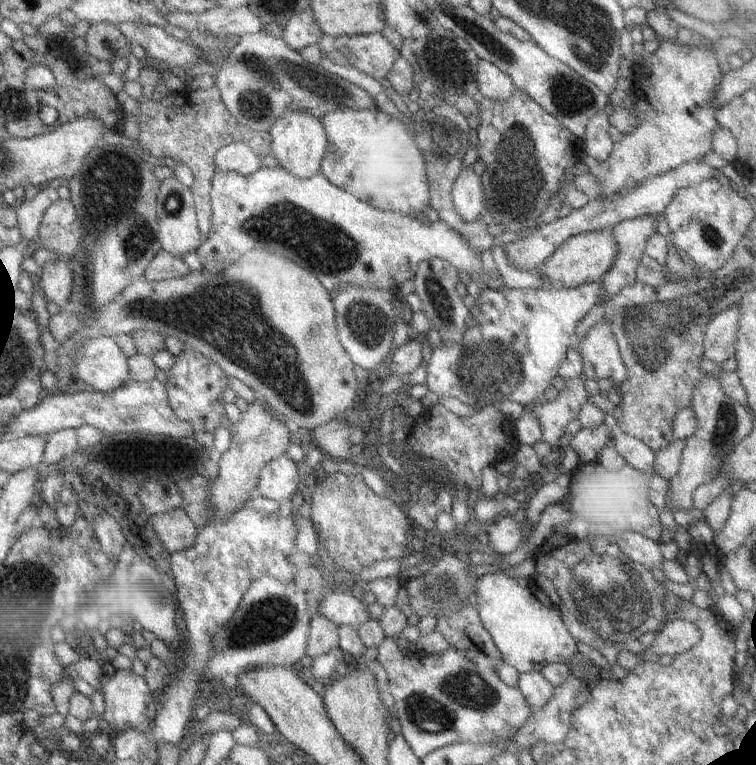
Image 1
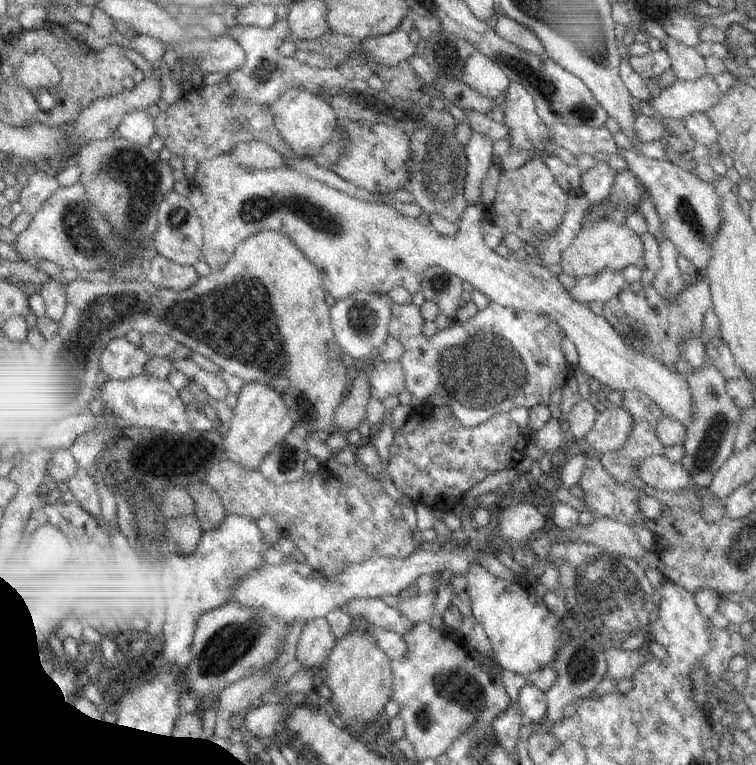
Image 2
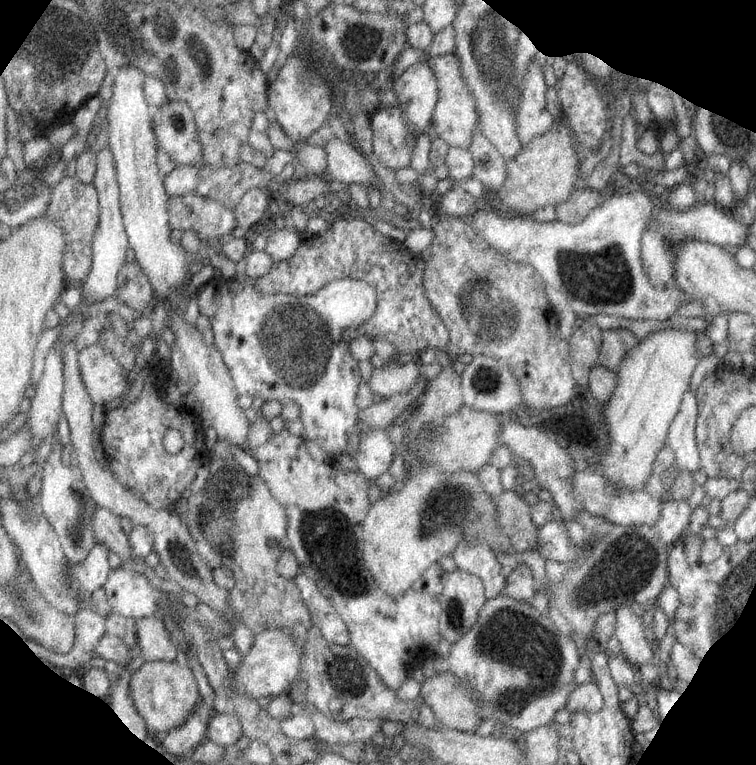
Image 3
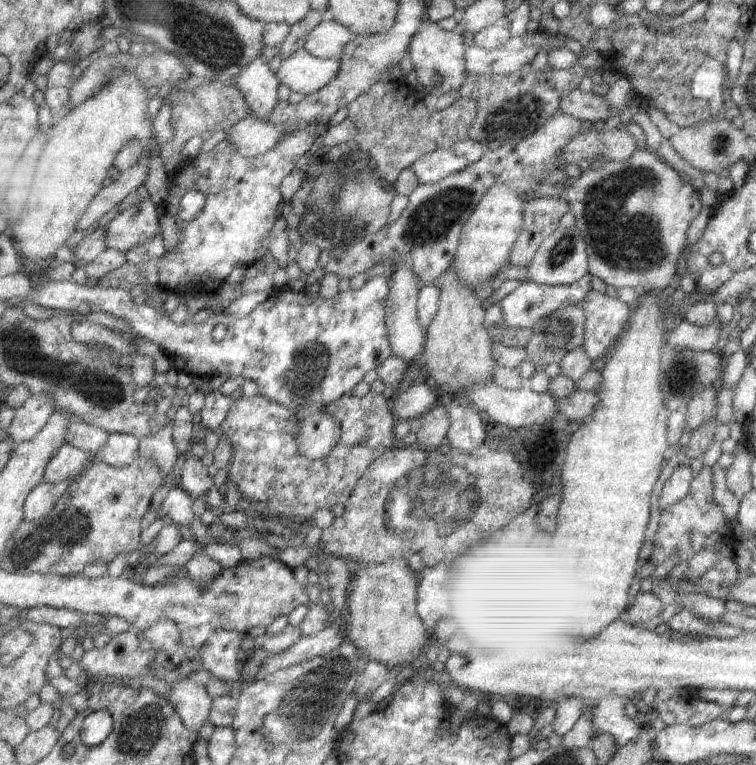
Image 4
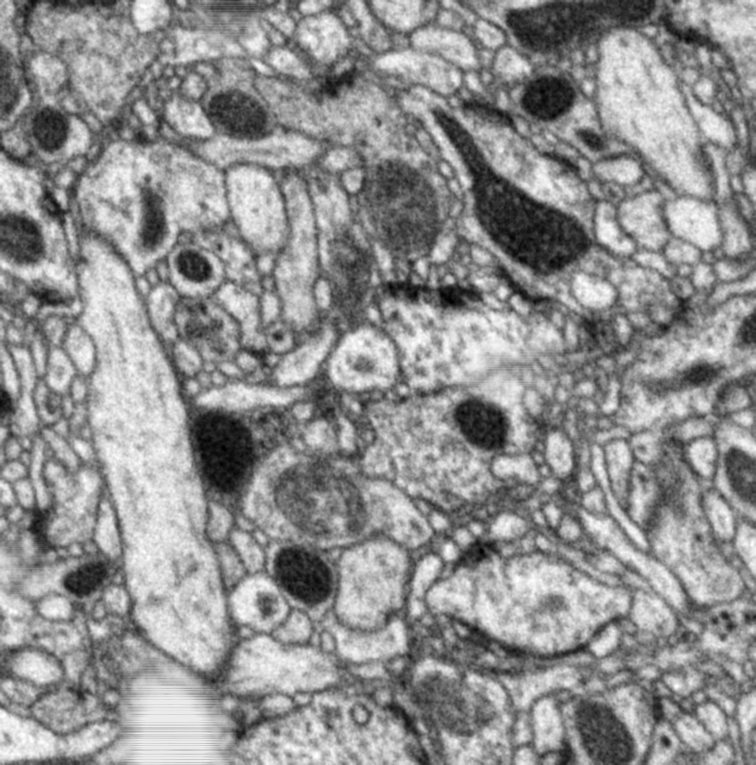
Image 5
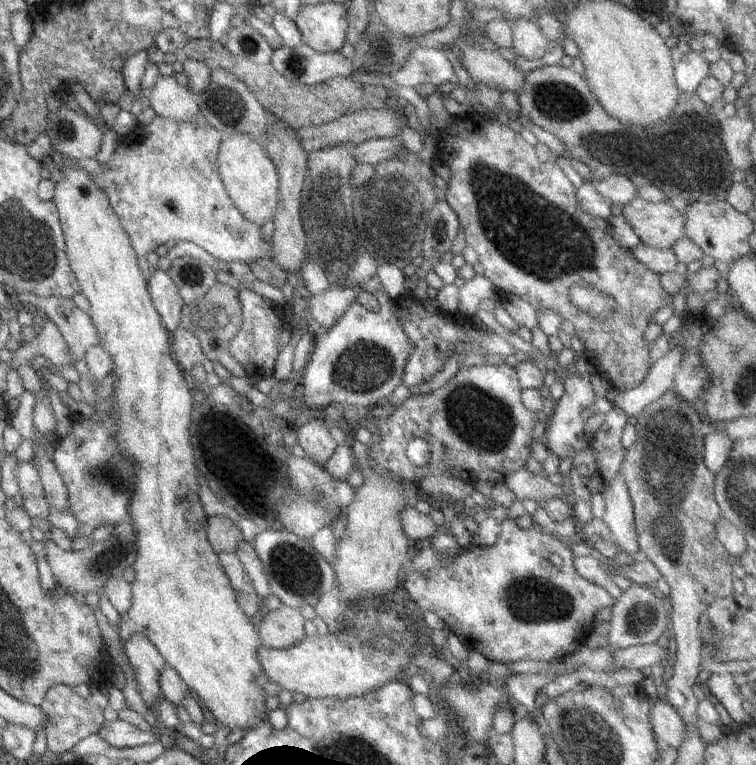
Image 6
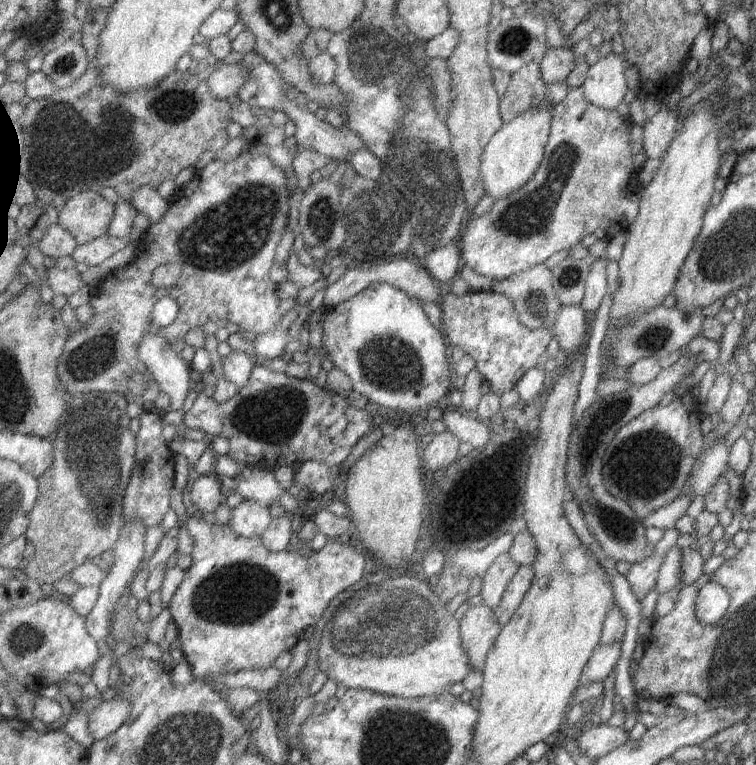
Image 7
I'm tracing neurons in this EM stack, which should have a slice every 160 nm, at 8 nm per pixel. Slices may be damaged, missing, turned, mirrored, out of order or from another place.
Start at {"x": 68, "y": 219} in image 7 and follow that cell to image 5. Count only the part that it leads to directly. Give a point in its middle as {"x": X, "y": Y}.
{"x": 640, "y": 217}

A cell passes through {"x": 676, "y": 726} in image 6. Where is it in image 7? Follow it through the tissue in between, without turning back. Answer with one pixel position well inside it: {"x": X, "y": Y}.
{"x": 109, "y": 717}

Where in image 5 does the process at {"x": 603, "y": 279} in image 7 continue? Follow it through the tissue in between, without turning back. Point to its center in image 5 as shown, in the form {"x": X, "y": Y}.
{"x": 160, "y": 304}

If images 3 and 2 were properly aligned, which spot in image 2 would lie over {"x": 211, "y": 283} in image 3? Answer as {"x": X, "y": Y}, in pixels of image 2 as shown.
{"x": 572, "y": 372}

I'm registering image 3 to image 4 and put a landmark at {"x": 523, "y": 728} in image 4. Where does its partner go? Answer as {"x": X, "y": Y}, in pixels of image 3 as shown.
{"x": 692, "y": 178}

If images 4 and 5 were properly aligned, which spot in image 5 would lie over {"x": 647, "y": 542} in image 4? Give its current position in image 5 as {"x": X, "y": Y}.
{"x": 108, "y": 542}

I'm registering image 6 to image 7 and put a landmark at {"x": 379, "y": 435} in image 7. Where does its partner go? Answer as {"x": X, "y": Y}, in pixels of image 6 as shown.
{"x": 376, "y": 435}

